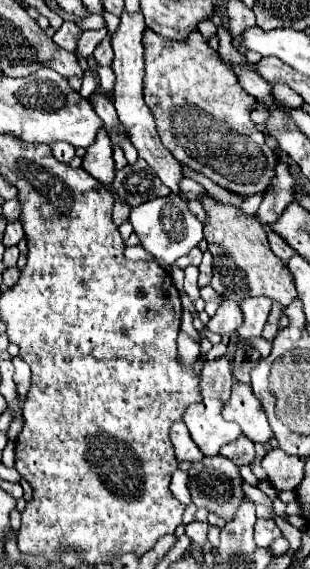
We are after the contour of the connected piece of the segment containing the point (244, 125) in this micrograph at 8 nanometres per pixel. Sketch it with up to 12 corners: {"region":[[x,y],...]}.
{"region":[[191,30],[143,34],[163,146],[241,196],[277,154],[255,98]]}

